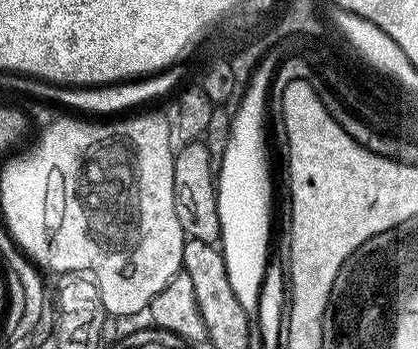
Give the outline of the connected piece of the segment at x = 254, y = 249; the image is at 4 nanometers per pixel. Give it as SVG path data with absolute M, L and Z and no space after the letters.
M259 76L252 77L249 85L246 87L242 101L238 103L237 109L234 111L231 119L231 135L228 138L228 147L225 148L223 163L221 170L217 175L217 189L219 191L219 219L221 220L221 249L223 251L223 259L225 260L225 268L229 272L229 285L233 287L233 296L237 296L237 304L241 304L241 308L245 308L245 316L248 320L255 320L259 317L259 297L261 296L261 288L263 287L263 277L267 271L267 260L269 257L269 247L271 244L271 174L272 167L267 167L267 142L263 139L263 109L269 106L269 86L263 83Z

